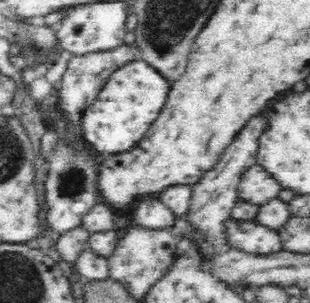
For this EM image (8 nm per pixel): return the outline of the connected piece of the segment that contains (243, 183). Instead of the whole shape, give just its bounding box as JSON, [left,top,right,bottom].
[238,165,282,204]

